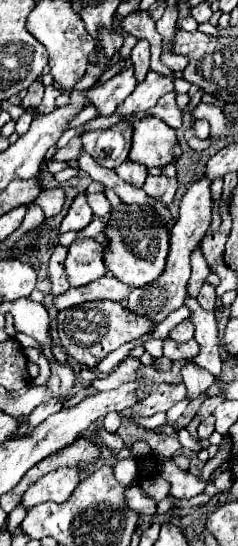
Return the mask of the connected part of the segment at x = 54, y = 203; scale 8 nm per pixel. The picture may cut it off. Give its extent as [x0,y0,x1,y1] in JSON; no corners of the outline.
[26,187,64,217]

